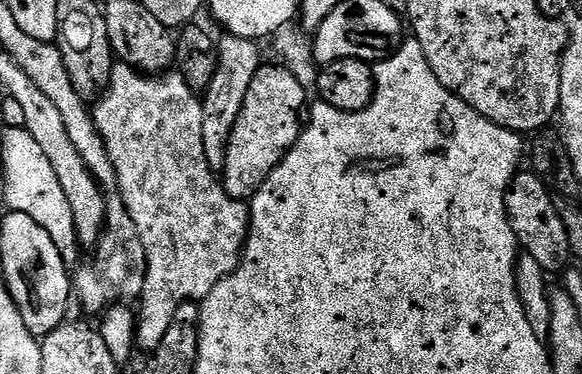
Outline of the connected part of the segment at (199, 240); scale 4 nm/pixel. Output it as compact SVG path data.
M118 62L114 66L113 72L110 73L109 86L96 100L95 106L91 111L93 124L97 126L97 132L100 133L107 145L109 160L117 174L116 190L119 192L121 200L125 202L127 213L131 213L131 221L135 221L135 229L139 229L139 241L143 241L143 249L147 253L147 277L139 300L141 311L139 307L137 347L140 350L145 350L145 353L152 353L159 345L159 341L163 341L167 329L171 329L179 305L204 301L211 293L211 289L215 289L215 285L219 285L219 281L223 281L223 277L235 273L235 269L241 264L245 242L249 236L249 203L231 198L225 191L224 182L219 178L218 172L213 171L211 165L207 163L207 153L203 153L203 109L201 108L201 99L198 92L192 91L187 85L187 81L183 81L181 75L165 73L160 77L150 77L148 74L141 74L135 67Z

